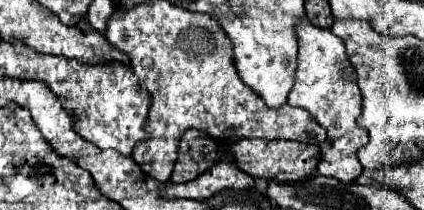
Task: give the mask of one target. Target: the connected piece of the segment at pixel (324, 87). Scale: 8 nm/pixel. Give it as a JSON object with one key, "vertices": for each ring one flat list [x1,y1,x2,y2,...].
{"vertices":[[307,18,297,24,299,36,299,66,297,80,289,94,289,104,307,110,319,126,327,130,327,140,319,144,321,156,317,164,317,172,321,176,337,178,339,182,355,182,363,172,357,150,369,142,369,134,365,128,357,124,361,116,361,90,357,86,357,74,345,54,345,44,341,38,331,34,329,30,321,30,313,26]]}

